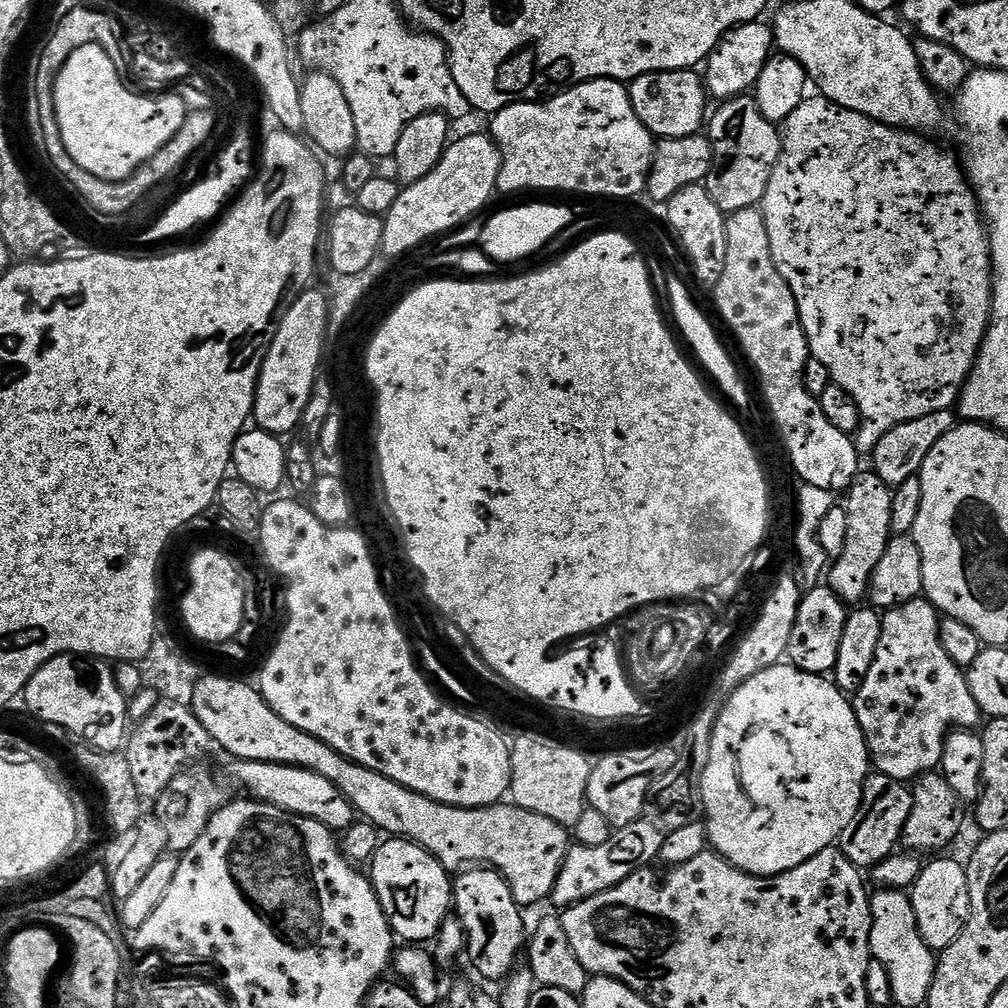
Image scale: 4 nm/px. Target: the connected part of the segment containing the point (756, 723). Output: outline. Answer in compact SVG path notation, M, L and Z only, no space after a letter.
M781 662L751 676L742 686L738 686L728 697L716 714L716 725L712 727L710 742L710 758L706 762L706 770L700 775L700 801L704 804L702 823L708 830L708 842L711 851L726 858L738 870L751 876L777 876L786 874L786 870L794 870L794 866L802 866L814 854L833 847L839 841L842 830L850 826L850 818L858 814L858 806L862 802L864 784L870 775L870 757L868 743L862 734L862 726L858 726L856 711L852 709L852 700L836 687L827 675L819 676L802 671L791 662Z

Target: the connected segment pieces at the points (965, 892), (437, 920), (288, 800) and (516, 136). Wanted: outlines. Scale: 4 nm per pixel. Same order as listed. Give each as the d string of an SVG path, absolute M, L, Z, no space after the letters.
M932 858L929 864L925 863L920 870L920 876L912 884L910 895L914 906L914 918L918 918L918 930L926 942L926 946L933 950L943 950L962 934L966 926L968 916L972 912L970 906L970 886L968 885L968 870L963 863L956 860L940 860L944 858Z
M399 838L385 839L372 856L370 867L372 888L378 894L378 902L390 922L393 933L412 946L423 945L423 940L435 941L440 935L440 927L449 919L454 908L454 880L448 869L441 866L422 846Z
M236 760L233 765L233 778L248 791L245 793L251 799L273 804L295 816L314 818L314 822L322 822L322 826L337 834L347 833L357 823L358 813L352 803L340 793L334 782L330 782L330 778L322 778L322 774L314 774L314 770L298 768L294 764L271 764L257 760Z
M588 80L539 102L505 104L501 112L491 117L490 135L504 159L503 175L498 176L497 189L501 193L513 194L527 184L611 192L613 195L628 195L629 192L647 189L657 141L652 132L642 126L638 114L634 114L628 89L627 83L618 80Z

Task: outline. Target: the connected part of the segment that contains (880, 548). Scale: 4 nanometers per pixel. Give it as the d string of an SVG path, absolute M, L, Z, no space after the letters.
M871 470L861 471L846 493L846 507L850 523L846 533L846 547L837 560L831 561L826 580L845 605L856 606L867 597L868 584L874 574L874 566L886 554L886 546L894 533L890 526L890 506L893 489L882 482Z

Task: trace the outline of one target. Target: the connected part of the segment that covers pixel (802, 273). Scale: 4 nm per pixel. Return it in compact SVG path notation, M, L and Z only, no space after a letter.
M816 94L813 97L813 100L811 97L801 102L798 110L794 110L794 114L790 114L790 118L784 121L782 125L780 157L770 174L770 182L766 186L762 211L766 218L766 230L770 234L770 254L774 258L774 266L778 266L778 274L782 274L782 278L786 278L786 282L790 286L790 290L794 294L794 302L798 302L798 314L802 322L804 337L808 340L808 350L811 359L822 362L822 366L826 366L826 370L830 370L832 383L842 386L842 390L846 390L846 394L850 394L850 398L854 398L854 402L858 402L860 428L856 432L854 439L861 453L871 454L874 448L878 446L882 436L890 430L894 430L894 426L902 426L902 422L914 422L914 418L926 418L926 414L938 414L939 412L946 412L957 407L960 389L968 381L968 375L971 374L972 368L976 364L976 356L980 352L984 335L988 332L988 324L992 320L992 247L988 241L988 229L980 211L980 202L976 199L975 191L968 182L968 177L961 161L955 155L952 157L946 149L939 148L934 141L928 140L932 138L929 138L927 135L919 132L909 132L906 128L891 128L885 124L879 124L876 120L866 118L854 110L846 110L842 106L830 102L822 95Z

